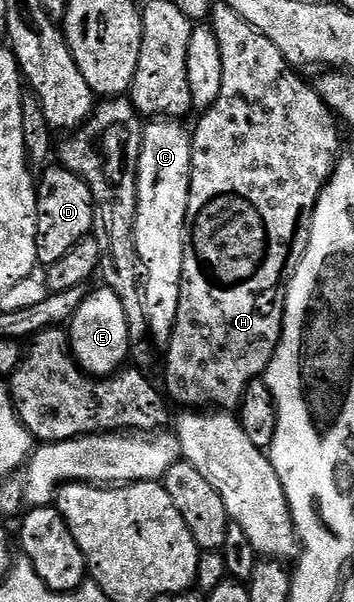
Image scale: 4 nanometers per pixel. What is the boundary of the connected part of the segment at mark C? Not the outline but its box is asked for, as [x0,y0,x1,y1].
[135,117,193,344]

